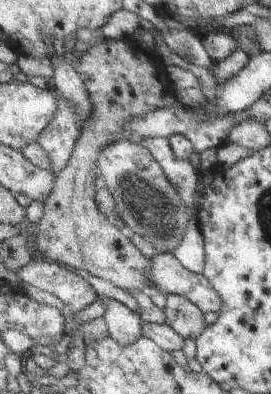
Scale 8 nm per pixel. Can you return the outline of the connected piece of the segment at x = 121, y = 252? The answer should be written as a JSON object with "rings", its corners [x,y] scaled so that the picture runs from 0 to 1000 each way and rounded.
{"rings":[[[387,96],[376,107],[339,112],[325,135],[288,140],[266,165],[280,180],[314,201],[321,228],[332,231],[343,264],[343,289],[303,320],[303,338],[288,355],[277,386],[255,416],[240,421],[203,452],[203,482],[196,492],[162,513],[162,543],[144,561],[140,589],[129,599],[137,614],[133,645],[155,657],[188,657],[203,668],[247,675],[266,683],[306,683],[321,693],[410,716],[417,723],[446,731],[461,741],[513,741],[528,736],[546,744],[598,739],[576,711],[576,731],[557,734],[557,706],[542,701],[542,685],[557,680],[557,657],[520,635],[498,627],[498,619],[476,609],[476,589],[435,581],[435,574],[410,569],[391,546],[362,528],[351,508],[351,459],[369,442],[365,398],[373,383],[387,381],[402,365],[424,365],[458,340],[461,315],[483,299],[542,294],[572,279],[594,279],[627,269],[601,256],[616,239],[642,239],[638,211],[624,203],[609,180],[609,162],[590,140],[572,129],[550,129],[491,107],[483,99],[417,102]]]}

